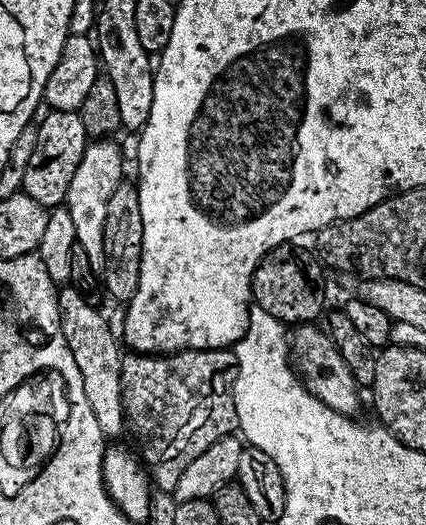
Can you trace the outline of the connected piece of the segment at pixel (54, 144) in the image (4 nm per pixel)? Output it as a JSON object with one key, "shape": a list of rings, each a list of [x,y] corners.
{"shape":[[[48,110],[46,114],[47,116],[43,120],[40,118],[37,123],[37,145],[25,169],[21,190],[33,197],[37,205],[50,209],[60,206],[66,200],[69,181],[73,181],[73,173],[77,173],[77,165],[85,153],[89,136],[85,125],[81,125],[78,111]]]}

